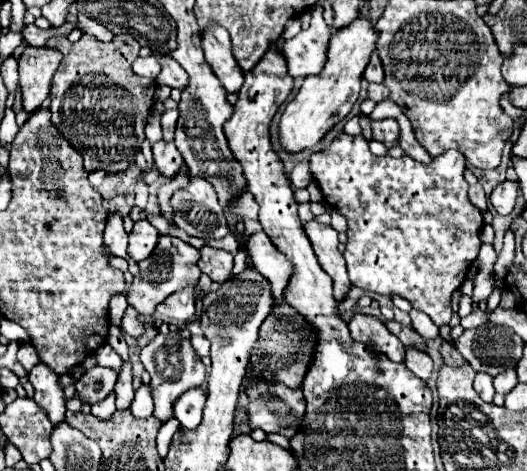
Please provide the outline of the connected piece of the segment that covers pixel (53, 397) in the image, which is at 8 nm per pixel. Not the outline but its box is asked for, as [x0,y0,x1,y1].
[28,361,66,425]

